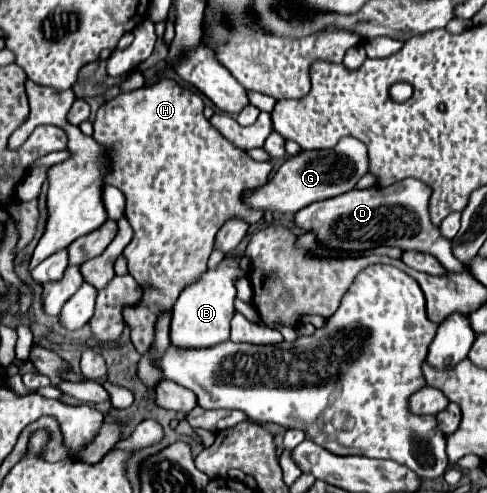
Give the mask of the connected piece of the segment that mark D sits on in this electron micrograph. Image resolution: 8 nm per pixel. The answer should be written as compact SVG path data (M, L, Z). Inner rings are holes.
M415 178L395 182L387 188L351 190L299 210L295 214L295 226L303 232L315 232L317 242L329 250L363 252L377 246L397 246L401 250L433 254L449 272L467 272L463 262L451 254L449 240L441 236L439 228L431 226L427 210L429 194L431 190Z

